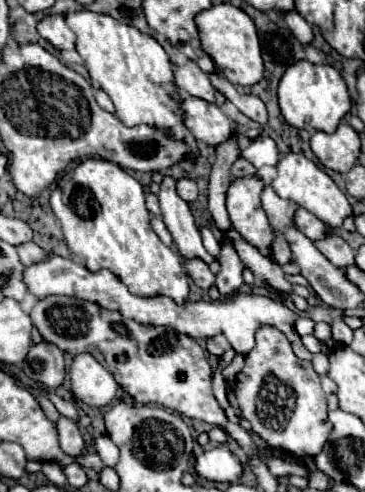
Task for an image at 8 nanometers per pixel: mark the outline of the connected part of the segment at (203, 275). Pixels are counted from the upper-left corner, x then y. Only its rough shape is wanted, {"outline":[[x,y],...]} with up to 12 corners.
{"outline":[[183,259],[189,277],[201,289],[215,283],[215,275],[201,259]]}

